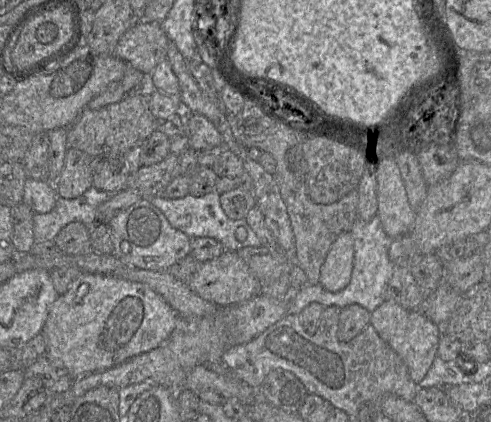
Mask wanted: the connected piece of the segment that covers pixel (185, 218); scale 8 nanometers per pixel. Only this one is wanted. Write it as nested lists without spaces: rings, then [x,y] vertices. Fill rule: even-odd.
[[[211,192],[202,197],[195,197],[191,194],[179,199],[169,199],[163,194],[149,200],[152,205],[158,208],[175,229],[186,234],[190,239],[199,237],[213,238],[222,243],[226,251],[236,252],[245,247],[260,247],[262,243],[245,219],[232,220],[225,214],[220,204],[220,193]],[[242,227],[247,232],[245,240],[236,238],[236,230]]]

